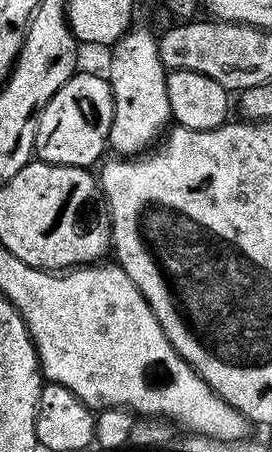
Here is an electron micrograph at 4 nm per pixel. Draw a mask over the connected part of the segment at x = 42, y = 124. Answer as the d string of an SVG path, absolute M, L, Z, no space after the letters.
M84 71L74 73L55 95L51 95L37 117L33 144L36 160L80 169L96 166L102 160L101 152L109 145L112 117L113 95L108 80L102 74L100 77Z

